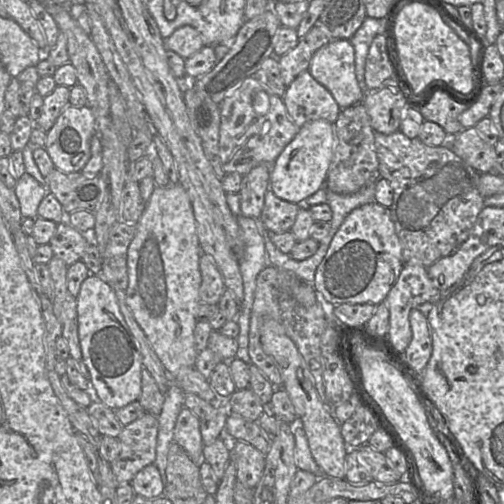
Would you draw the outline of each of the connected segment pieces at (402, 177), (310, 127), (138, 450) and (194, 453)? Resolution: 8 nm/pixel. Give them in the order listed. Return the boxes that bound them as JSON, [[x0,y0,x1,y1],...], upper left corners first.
[[375,130,485,268],[269,120,333,205],[110,413,159,484],[174,408,204,466]]

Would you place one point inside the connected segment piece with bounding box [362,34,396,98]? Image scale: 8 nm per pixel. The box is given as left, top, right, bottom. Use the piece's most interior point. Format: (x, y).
(379, 66)

